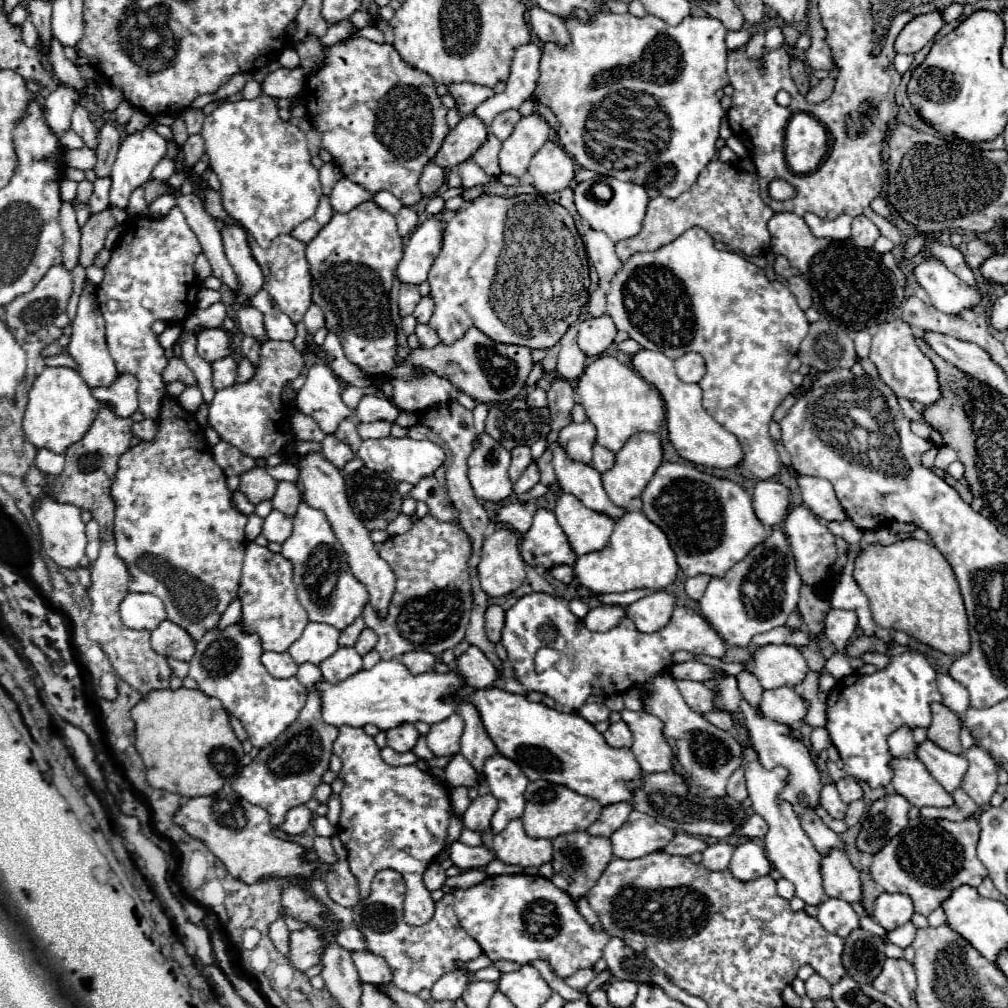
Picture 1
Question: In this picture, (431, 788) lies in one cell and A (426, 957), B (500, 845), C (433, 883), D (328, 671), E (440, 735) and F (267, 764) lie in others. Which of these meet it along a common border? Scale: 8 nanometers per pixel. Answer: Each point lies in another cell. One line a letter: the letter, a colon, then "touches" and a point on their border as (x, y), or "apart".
A: touches (403, 899)
B: apart
C: touches (422, 878)
D: apart
E: apart
F: touches (334, 740)

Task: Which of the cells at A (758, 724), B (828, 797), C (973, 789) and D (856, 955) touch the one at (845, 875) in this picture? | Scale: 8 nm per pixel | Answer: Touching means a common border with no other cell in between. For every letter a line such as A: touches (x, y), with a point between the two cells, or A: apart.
A: touches (830, 848)
B: apart
C: apart
D: apart

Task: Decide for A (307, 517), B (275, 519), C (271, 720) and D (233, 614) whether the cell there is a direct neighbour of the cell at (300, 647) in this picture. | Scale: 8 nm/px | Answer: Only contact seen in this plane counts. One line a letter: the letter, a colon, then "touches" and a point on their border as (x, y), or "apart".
A: touches (327, 624)
B: apart
C: apart
D: apart

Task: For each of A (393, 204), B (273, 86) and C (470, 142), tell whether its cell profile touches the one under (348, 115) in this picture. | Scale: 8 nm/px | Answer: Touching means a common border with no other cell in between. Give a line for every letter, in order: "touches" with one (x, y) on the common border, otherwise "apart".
A: touches (393, 194)
B: touches (305, 83)
C: touches (441, 145)

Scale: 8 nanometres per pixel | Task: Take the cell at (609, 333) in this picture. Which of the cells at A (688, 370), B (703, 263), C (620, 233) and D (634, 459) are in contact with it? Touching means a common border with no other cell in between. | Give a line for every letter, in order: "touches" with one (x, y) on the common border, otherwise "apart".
A: apart
B: touches (612, 320)
C: apart
D: apart

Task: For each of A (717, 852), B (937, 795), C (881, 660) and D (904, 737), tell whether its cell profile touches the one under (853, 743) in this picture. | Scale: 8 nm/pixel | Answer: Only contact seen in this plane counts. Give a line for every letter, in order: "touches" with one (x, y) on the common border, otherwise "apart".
A: apart
B: touches (891, 769)
C: touches (886, 666)
D: touches (892, 732)

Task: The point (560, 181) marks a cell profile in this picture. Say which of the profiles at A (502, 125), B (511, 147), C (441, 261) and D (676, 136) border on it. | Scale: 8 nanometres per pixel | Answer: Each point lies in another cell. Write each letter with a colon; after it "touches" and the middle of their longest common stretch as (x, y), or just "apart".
A: apart
B: touches (531, 159)
C: touches (539, 192)
D: touches (568, 154)

